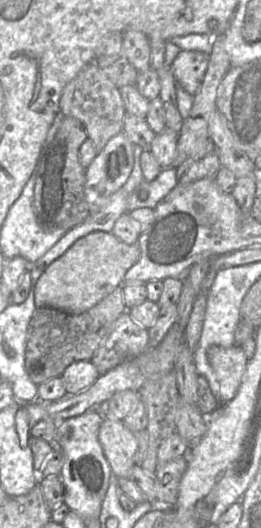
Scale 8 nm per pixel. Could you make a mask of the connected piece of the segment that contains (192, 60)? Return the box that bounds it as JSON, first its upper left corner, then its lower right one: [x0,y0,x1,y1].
[170,50,209,95]

